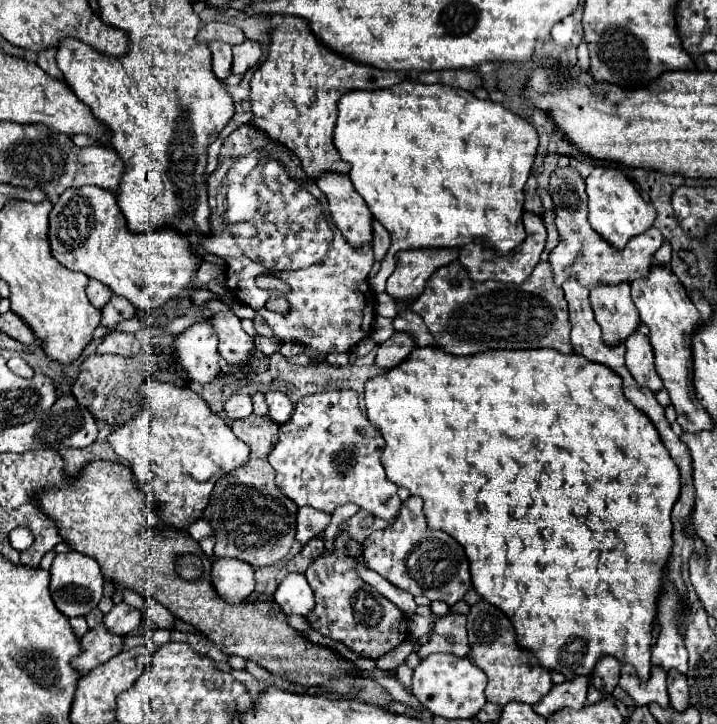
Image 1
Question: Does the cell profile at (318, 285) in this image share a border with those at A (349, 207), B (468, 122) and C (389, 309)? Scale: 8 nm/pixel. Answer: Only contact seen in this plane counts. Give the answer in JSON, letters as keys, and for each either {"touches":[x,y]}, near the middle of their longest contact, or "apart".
{"A":{"touches":[340,231]},"B":{"touches":[370,287]},"C":{"touches":[375,305]}}

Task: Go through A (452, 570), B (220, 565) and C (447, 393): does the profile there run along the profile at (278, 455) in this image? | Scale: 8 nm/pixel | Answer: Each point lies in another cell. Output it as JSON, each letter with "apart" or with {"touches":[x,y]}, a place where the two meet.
{"A":{"touches":[397,512]},"B":"apart","C":{"touches":[382,450]}}

